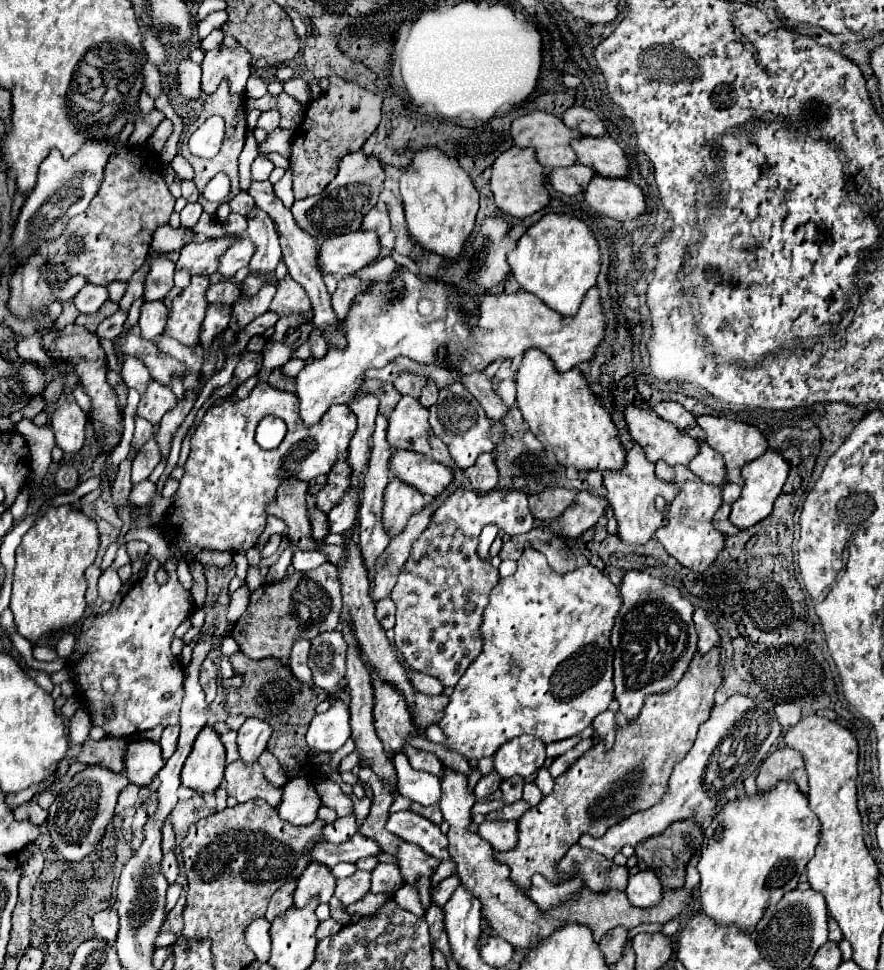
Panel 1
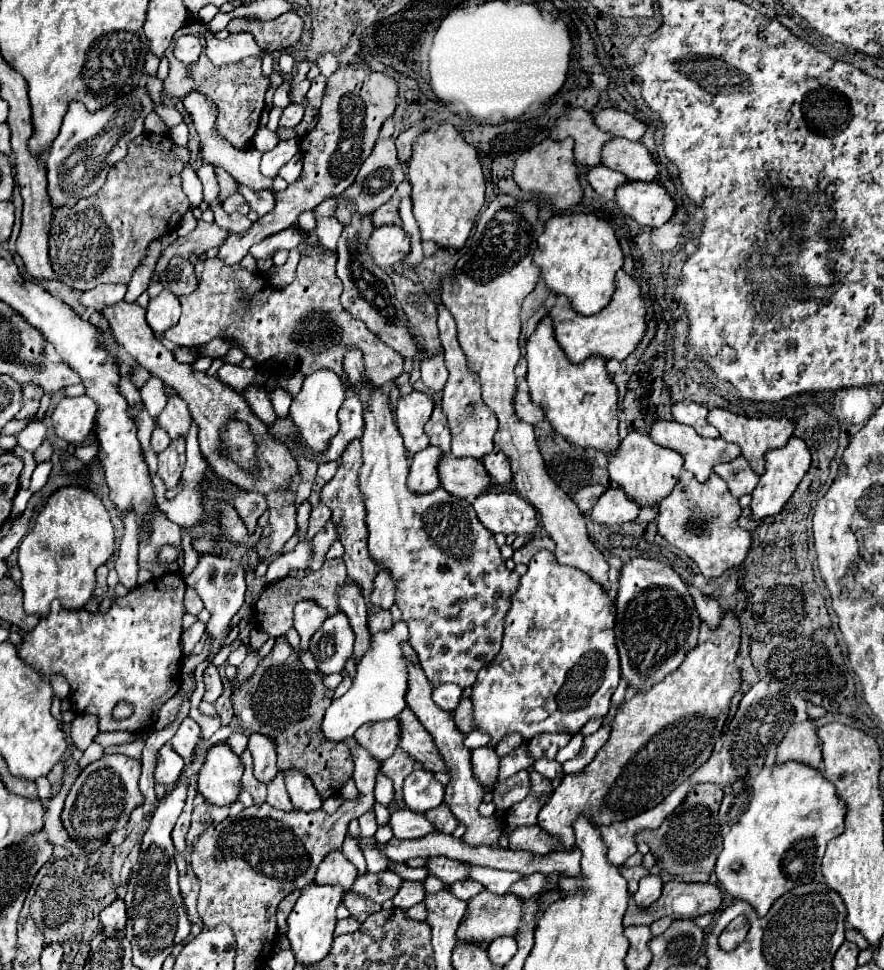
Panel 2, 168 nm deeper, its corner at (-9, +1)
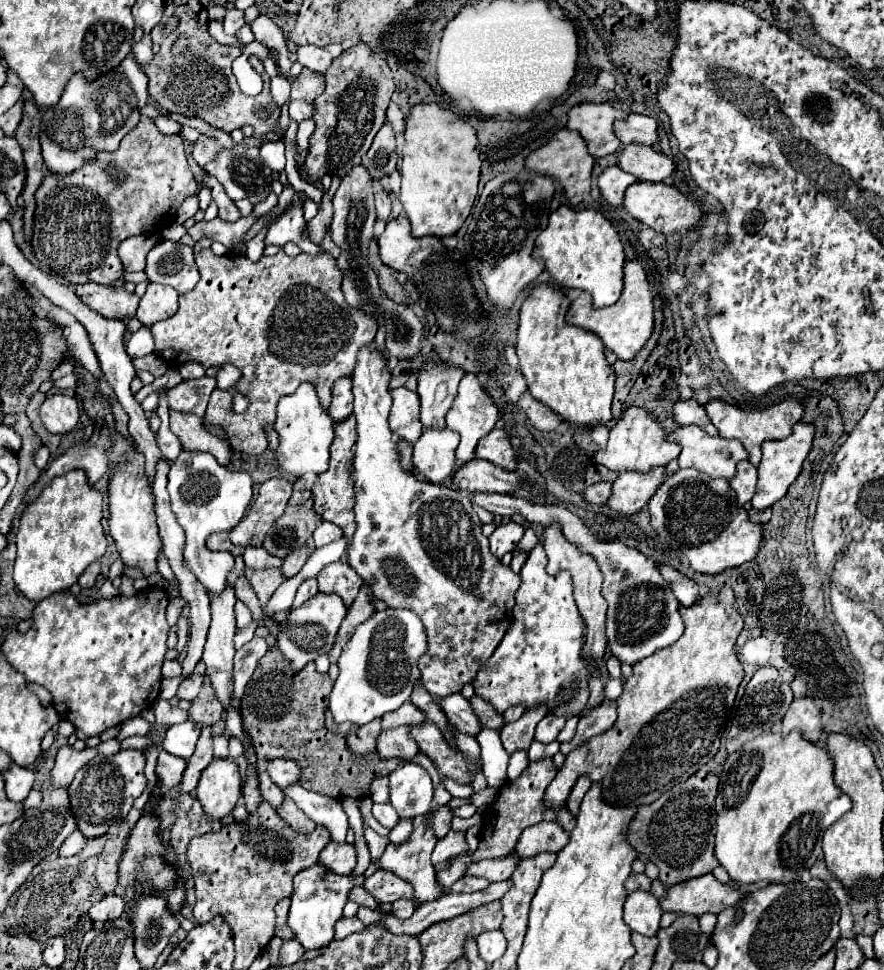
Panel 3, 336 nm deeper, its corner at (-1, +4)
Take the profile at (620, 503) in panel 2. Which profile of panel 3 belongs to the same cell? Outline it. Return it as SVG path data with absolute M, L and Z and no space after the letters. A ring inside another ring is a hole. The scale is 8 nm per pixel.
M653 468L651 472L621 472L607 504L617 512L635 514L651 500L663 480L665 468Z

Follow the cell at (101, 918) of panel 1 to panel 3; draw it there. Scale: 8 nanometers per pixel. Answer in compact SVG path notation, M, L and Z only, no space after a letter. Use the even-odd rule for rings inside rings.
M109 894L91 906L89 916L91 916L91 920L101 920L101 922L115 920L123 914L123 908L125 908L125 900L121 896Z

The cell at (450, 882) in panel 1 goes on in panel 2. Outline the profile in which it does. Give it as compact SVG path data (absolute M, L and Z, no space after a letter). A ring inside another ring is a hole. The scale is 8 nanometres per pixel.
M465 879L465 881L459 881L459 883L453 883L449 887L449 891L457 897L457 899L463 899L463 901L469 901L473 895L477 895L479 891L483 889L481 883L473 881L473 879Z

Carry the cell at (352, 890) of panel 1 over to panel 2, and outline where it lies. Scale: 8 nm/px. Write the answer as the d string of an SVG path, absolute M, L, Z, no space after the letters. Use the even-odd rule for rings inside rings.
M379 871L379 873L363 873L357 875L351 891L359 893L375 903L385 903L391 899L401 885L401 877L393 871Z

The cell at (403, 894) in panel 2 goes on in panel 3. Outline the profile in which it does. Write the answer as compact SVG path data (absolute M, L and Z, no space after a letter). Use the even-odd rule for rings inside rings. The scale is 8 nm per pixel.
M397 900L397 902L393 902L393 908L391 908L391 912L393 912L397 918L401 918L401 920L407 920L407 918L411 918L411 916L413 916L413 912L415 912L415 906L411 904L411 900Z

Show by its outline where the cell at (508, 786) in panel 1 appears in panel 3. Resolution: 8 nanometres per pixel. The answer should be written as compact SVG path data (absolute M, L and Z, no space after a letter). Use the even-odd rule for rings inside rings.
M487 788L483 792L477 792L469 798L469 804L475 804L477 808L483 808L483 806L489 806L493 804L493 800L497 798L497 790L495 788Z

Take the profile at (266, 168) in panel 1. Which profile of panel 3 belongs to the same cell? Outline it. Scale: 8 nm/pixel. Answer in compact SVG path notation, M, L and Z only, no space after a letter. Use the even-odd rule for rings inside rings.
M281 140L263 144L261 146L261 158L271 170L281 172L285 168L285 144Z

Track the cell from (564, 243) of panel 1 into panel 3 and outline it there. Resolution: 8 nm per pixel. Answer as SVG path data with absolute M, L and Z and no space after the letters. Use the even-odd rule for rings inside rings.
M559 206L549 218L549 226L539 234L533 256L545 260L549 274L559 286L589 292L595 308L615 304L623 292L623 244L613 224L597 210Z

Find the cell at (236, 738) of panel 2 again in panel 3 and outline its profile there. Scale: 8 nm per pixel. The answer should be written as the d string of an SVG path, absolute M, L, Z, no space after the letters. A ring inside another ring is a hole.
M213 736L213 750L215 750L215 758L229 758L229 748L227 748L229 740L225 736Z

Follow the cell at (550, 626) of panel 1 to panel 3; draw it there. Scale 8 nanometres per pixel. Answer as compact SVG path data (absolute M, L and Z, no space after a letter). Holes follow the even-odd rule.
M539 542L529 552L529 558L521 570L513 624L495 654L477 674L473 688L475 694L491 702L497 712L505 712L509 706L523 702L527 708L547 704L553 714L569 718L579 716L589 696L589 670L581 658L585 628L571 596L571 576L567 572L549 576L545 566L547 556L543 544Z

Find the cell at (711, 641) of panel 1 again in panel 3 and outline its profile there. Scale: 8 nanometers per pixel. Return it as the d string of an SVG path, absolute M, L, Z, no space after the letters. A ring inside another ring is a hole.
M657 562L657 568L659 568L661 576L667 580L667 584L671 586L671 590L673 590L675 598L679 600L679 604L691 606L691 604L697 602L699 586L697 586L691 578L687 578L687 576L681 574L679 570L675 570L675 568L667 566L667 564L661 564L661 562Z

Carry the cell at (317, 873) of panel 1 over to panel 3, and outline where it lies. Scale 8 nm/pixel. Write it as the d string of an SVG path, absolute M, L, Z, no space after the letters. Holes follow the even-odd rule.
M329 842L323 848L319 862L323 866L327 866L329 870L333 870L335 874L349 876L355 870L355 864L357 864L355 846L347 844L347 842Z

